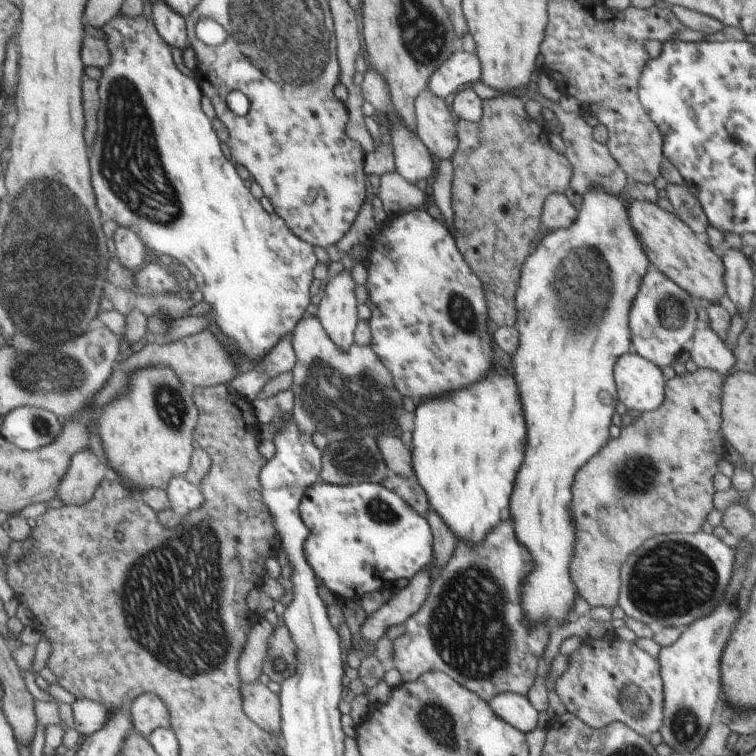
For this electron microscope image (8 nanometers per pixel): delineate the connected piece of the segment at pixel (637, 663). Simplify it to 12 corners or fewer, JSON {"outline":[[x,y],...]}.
{"outline":[[583,640],[553,691],[590,728],[658,732],[658,660]]}

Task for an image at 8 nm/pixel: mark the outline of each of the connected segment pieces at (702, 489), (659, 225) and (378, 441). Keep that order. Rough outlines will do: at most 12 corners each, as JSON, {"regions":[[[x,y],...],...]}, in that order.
{"regions":[[[721,376],[663,403],[575,474],[571,574],[613,609],[643,542],[692,534],[725,458]],[[631,198],[646,258],[694,298],[726,294],[721,260],[677,215]],[[398,433],[375,444],[389,473],[413,475],[410,451]]]}

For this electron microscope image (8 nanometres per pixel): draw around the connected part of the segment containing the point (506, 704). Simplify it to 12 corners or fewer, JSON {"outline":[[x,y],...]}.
{"outline":[[499,692],[486,703],[498,718],[523,734],[538,713],[526,696]]}

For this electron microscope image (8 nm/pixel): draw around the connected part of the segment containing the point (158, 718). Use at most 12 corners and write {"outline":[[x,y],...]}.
{"outline":[[143,694],[129,708],[134,731],[170,729],[166,704]]}

